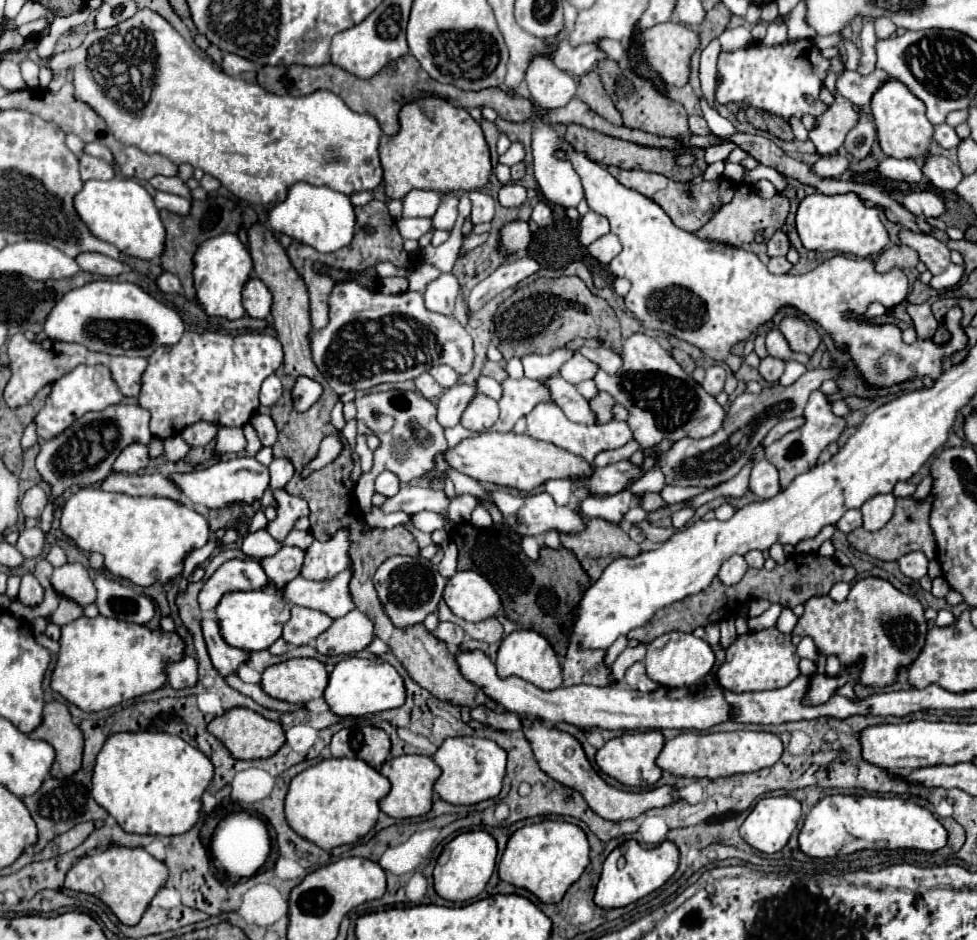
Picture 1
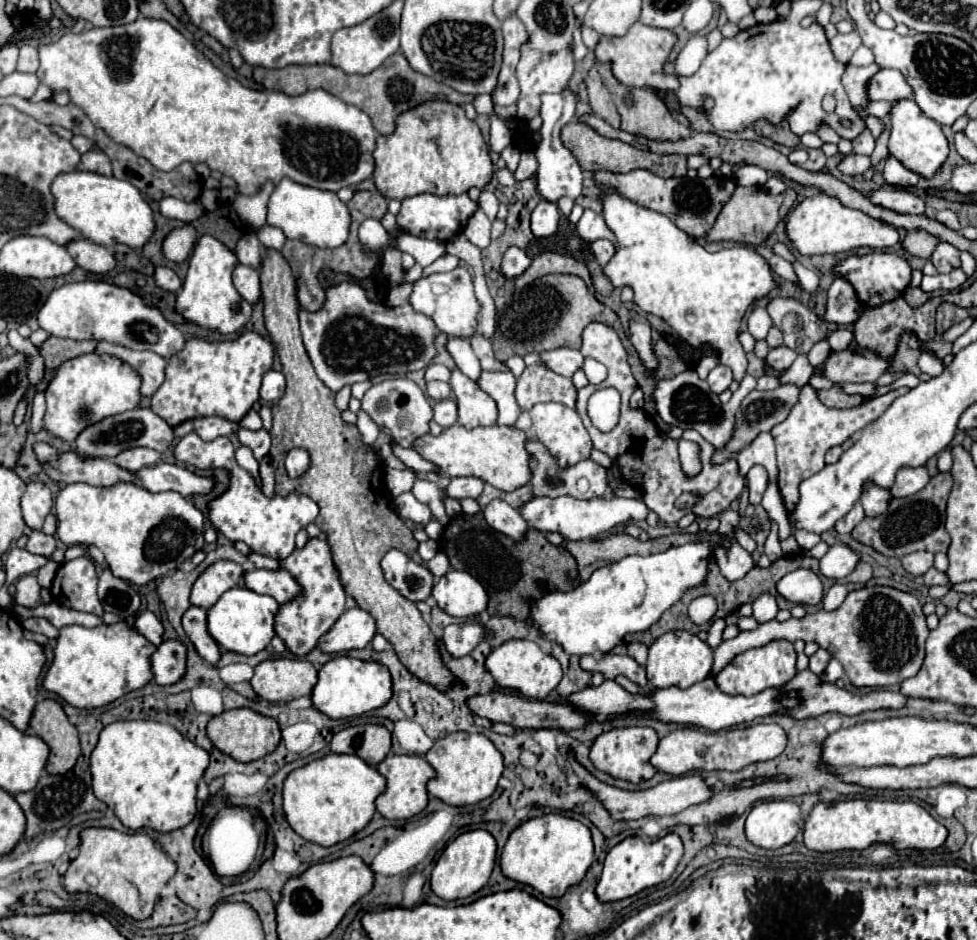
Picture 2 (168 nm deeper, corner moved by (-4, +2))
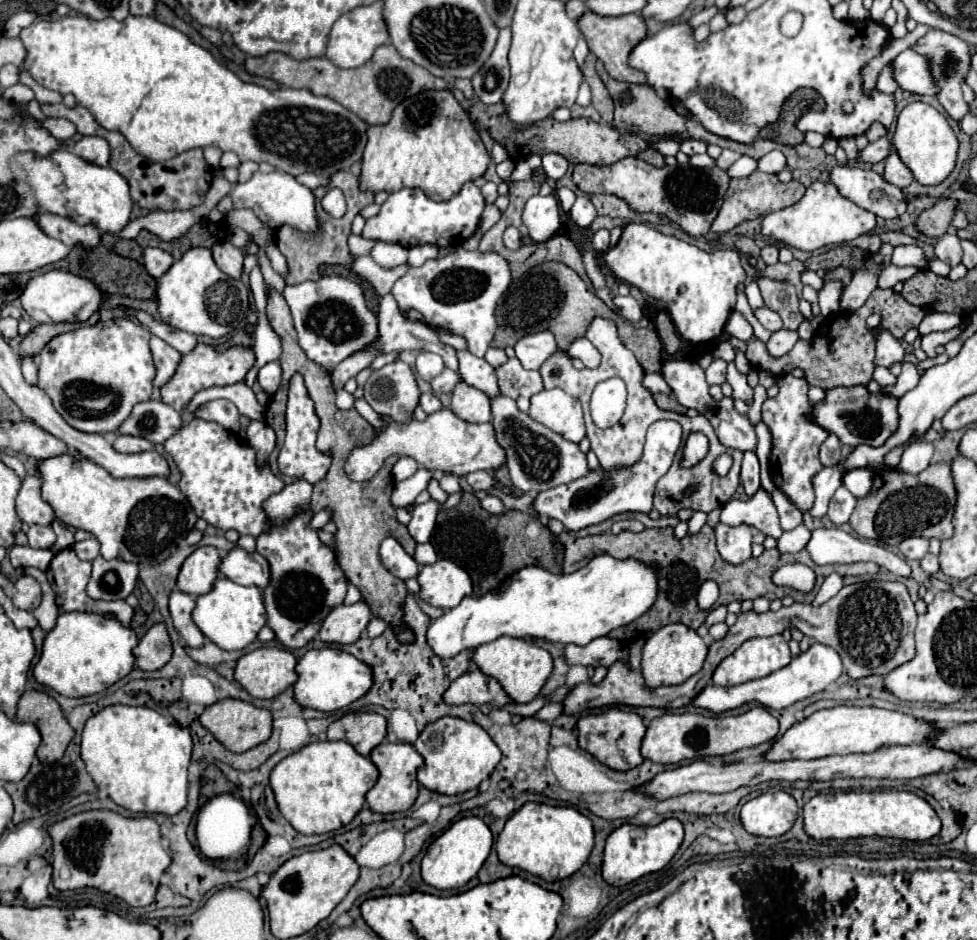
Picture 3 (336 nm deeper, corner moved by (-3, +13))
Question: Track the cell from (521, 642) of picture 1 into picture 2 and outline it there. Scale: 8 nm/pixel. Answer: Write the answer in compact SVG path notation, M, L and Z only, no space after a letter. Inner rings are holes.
M513 638L503 642L489 654L485 668L501 688L517 688L529 700L545 700L561 682L561 664L531 640Z

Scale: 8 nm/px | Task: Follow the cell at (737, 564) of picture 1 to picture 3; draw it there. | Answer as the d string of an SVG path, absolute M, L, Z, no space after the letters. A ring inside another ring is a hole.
M716 525L716 547L724 561L732 565L740 565L746 559L750 559L750 547L752 547L752 531L748 525Z

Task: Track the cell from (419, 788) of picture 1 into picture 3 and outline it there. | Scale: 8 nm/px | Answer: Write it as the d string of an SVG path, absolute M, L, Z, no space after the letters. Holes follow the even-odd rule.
M382 741L376 749L370 753L372 763L378 767L378 781L376 785L366 793L366 803L374 813L398 813L408 811L418 795L418 781L416 771L424 765L422 755L410 745L410 743L388 743Z

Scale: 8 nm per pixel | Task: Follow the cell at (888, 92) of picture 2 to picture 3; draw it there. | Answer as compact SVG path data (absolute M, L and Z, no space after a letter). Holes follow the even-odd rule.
M906 49L894 59L894 77L904 91L918 95L936 95L936 81L932 81L932 71L928 69L928 57Z

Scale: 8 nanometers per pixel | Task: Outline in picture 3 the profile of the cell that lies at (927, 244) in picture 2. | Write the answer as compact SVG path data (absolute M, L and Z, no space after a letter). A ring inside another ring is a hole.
M940 199L934 207L926 209L918 221L916 221L916 229L928 237L942 237L954 217L958 201L956 199Z

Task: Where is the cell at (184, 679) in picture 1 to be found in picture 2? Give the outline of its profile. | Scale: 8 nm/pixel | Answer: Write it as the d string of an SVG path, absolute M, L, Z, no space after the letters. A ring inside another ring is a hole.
M165 640L151 658L151 670L159 686L169 686L185 676L187 648L177 640Z

